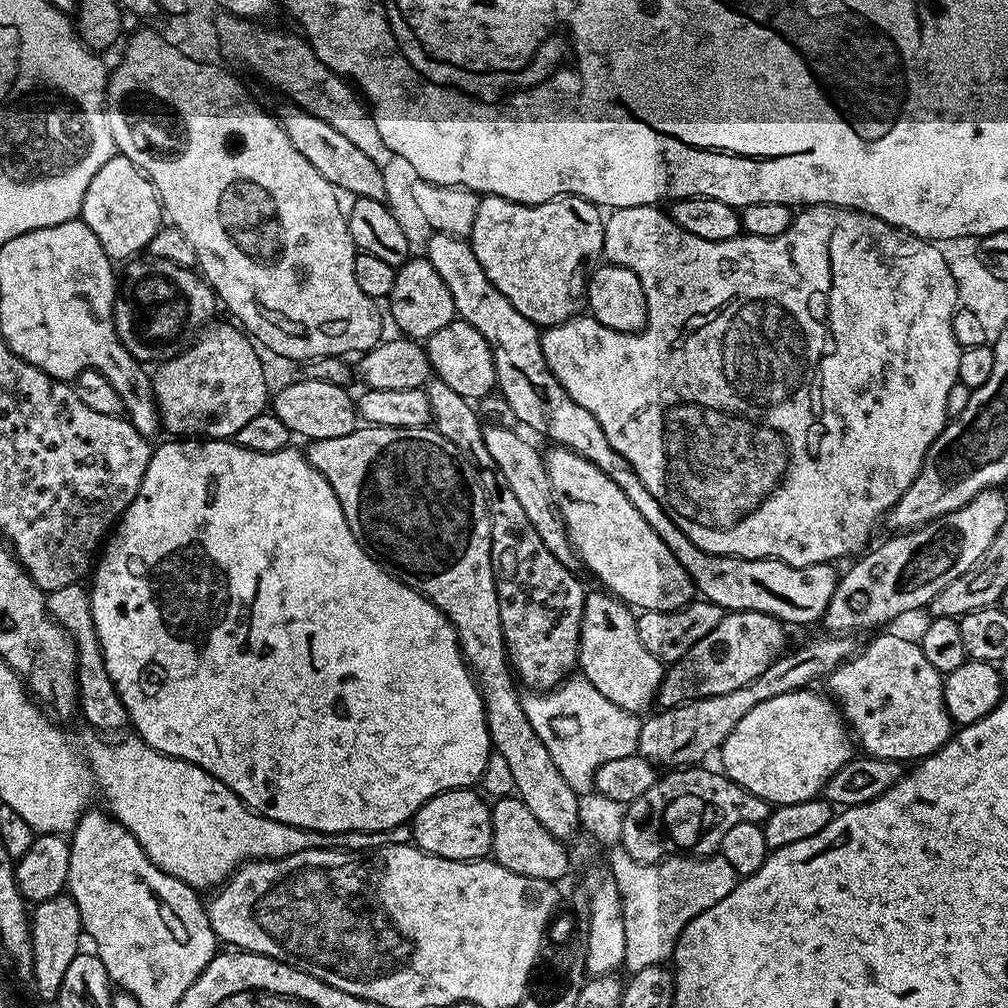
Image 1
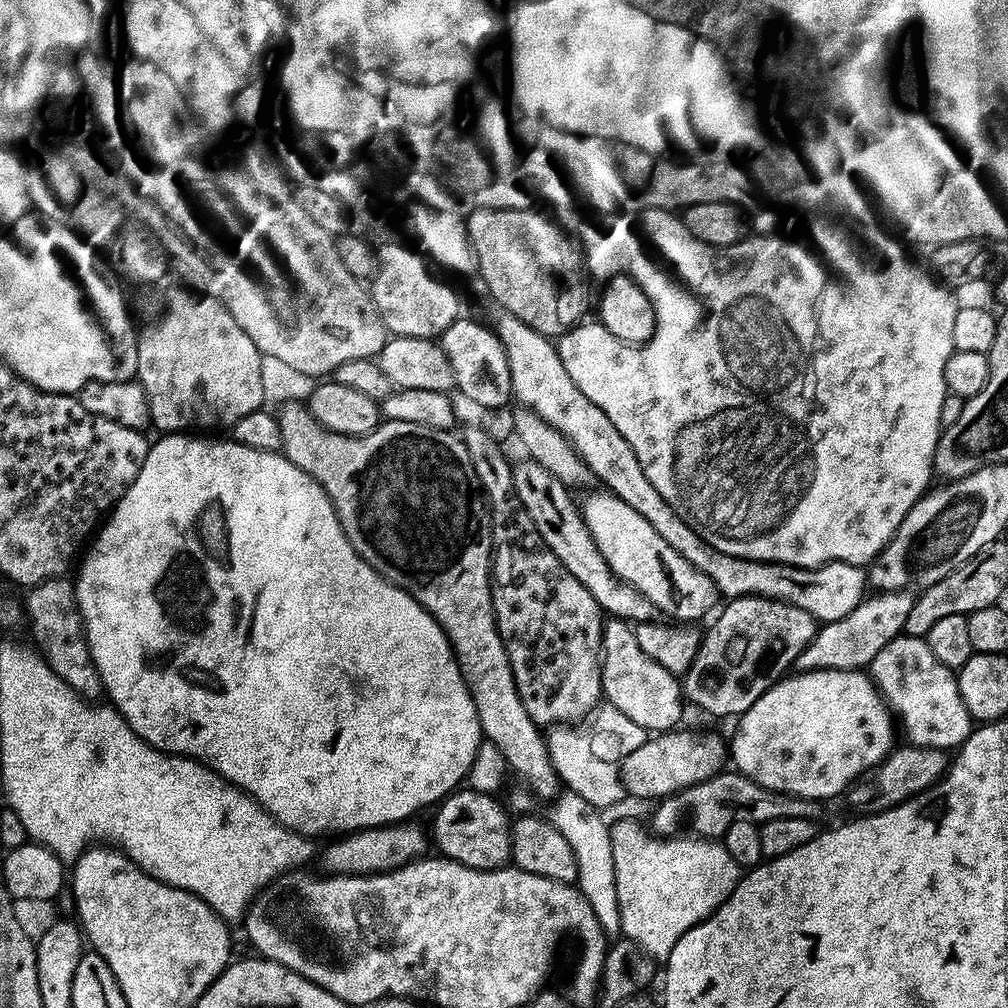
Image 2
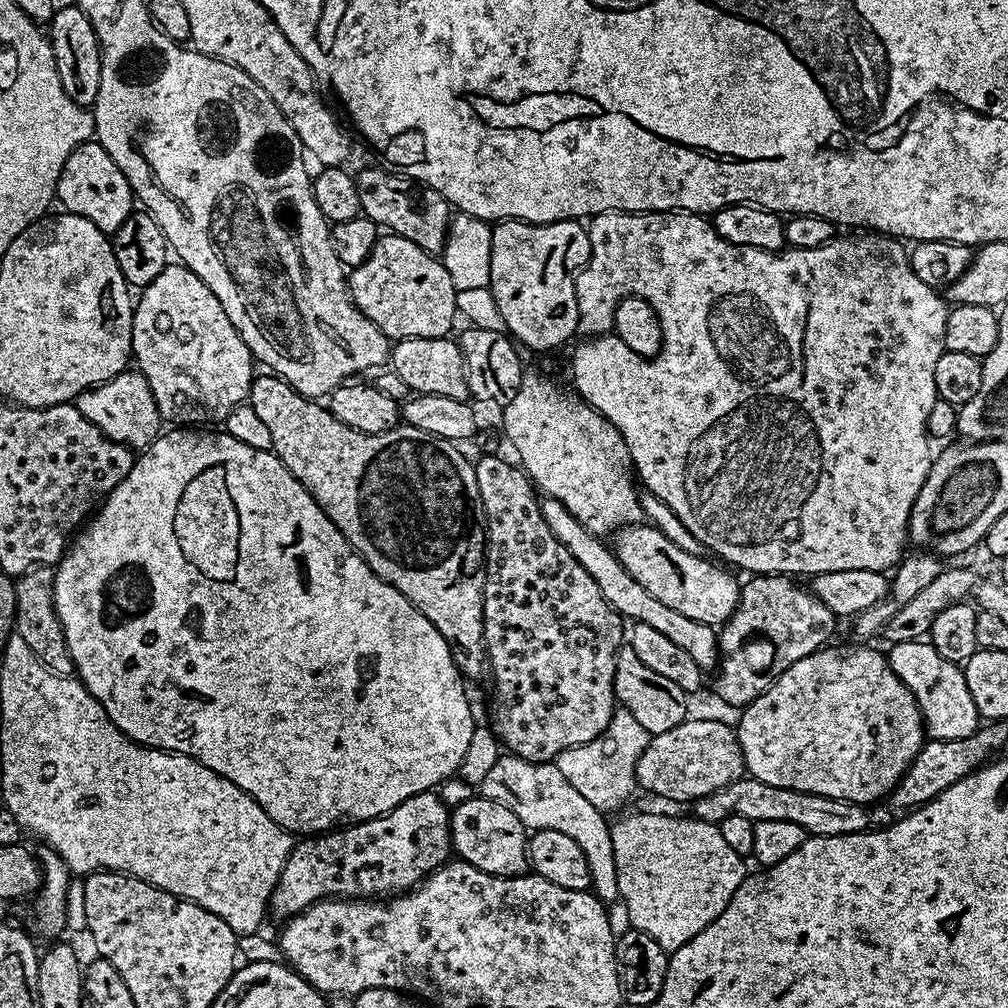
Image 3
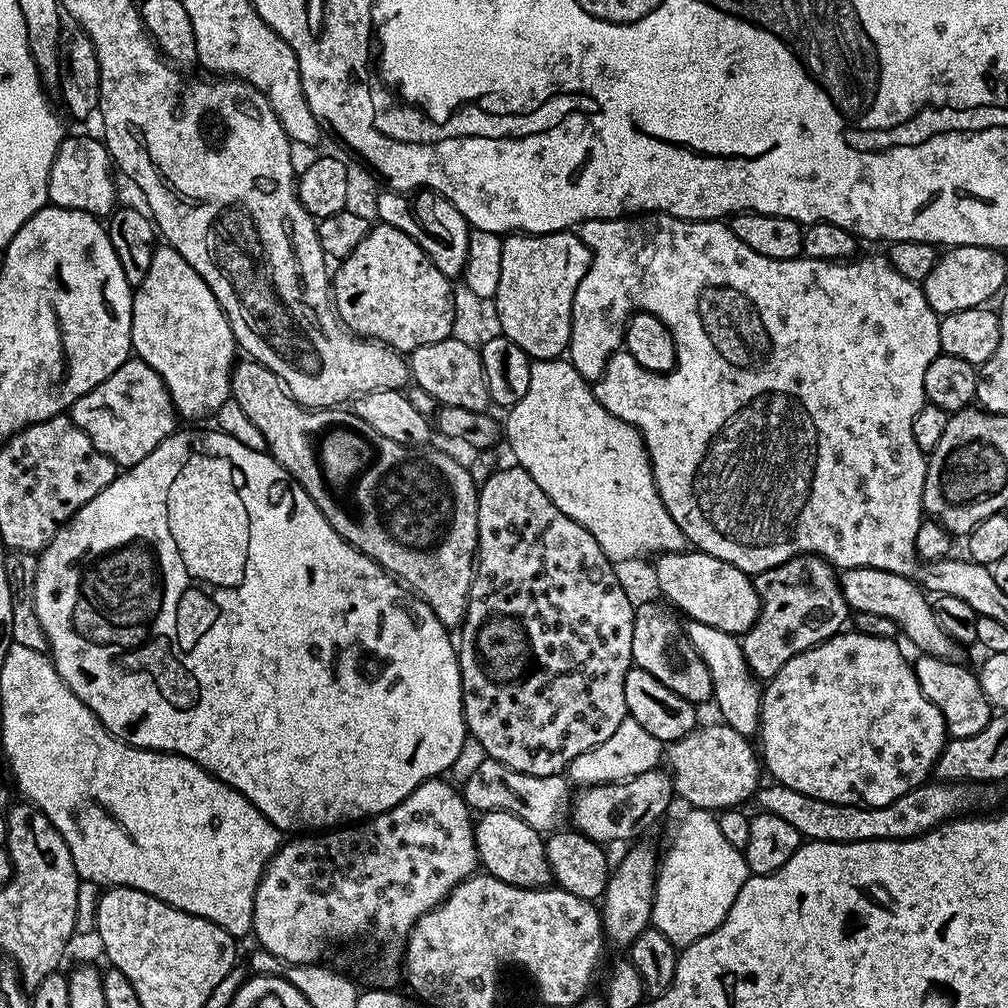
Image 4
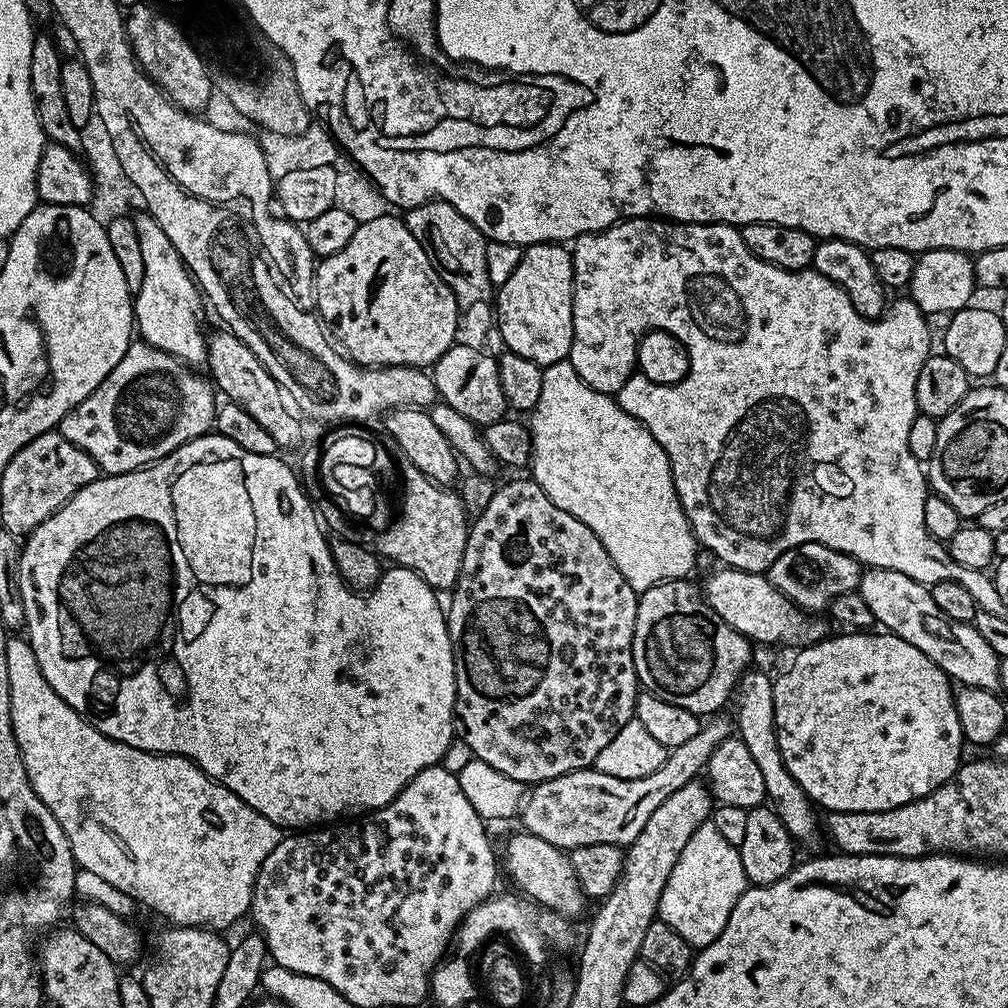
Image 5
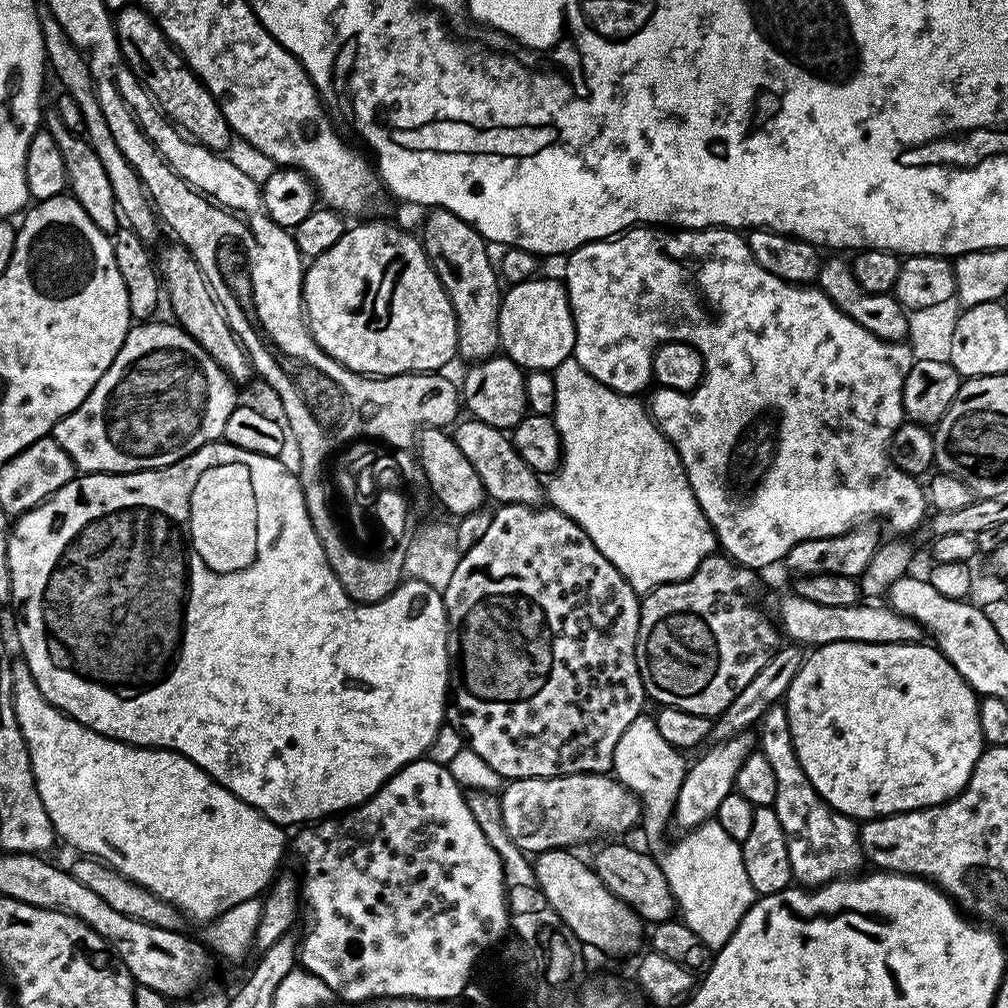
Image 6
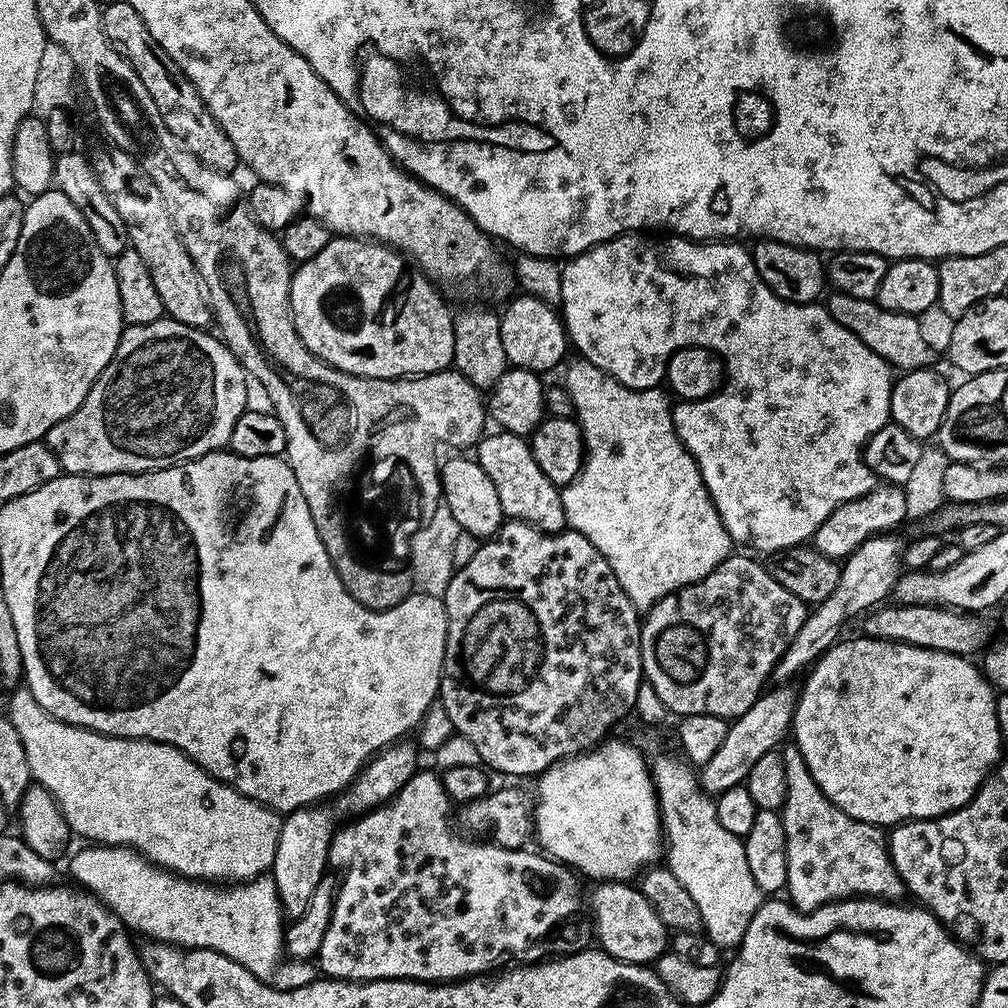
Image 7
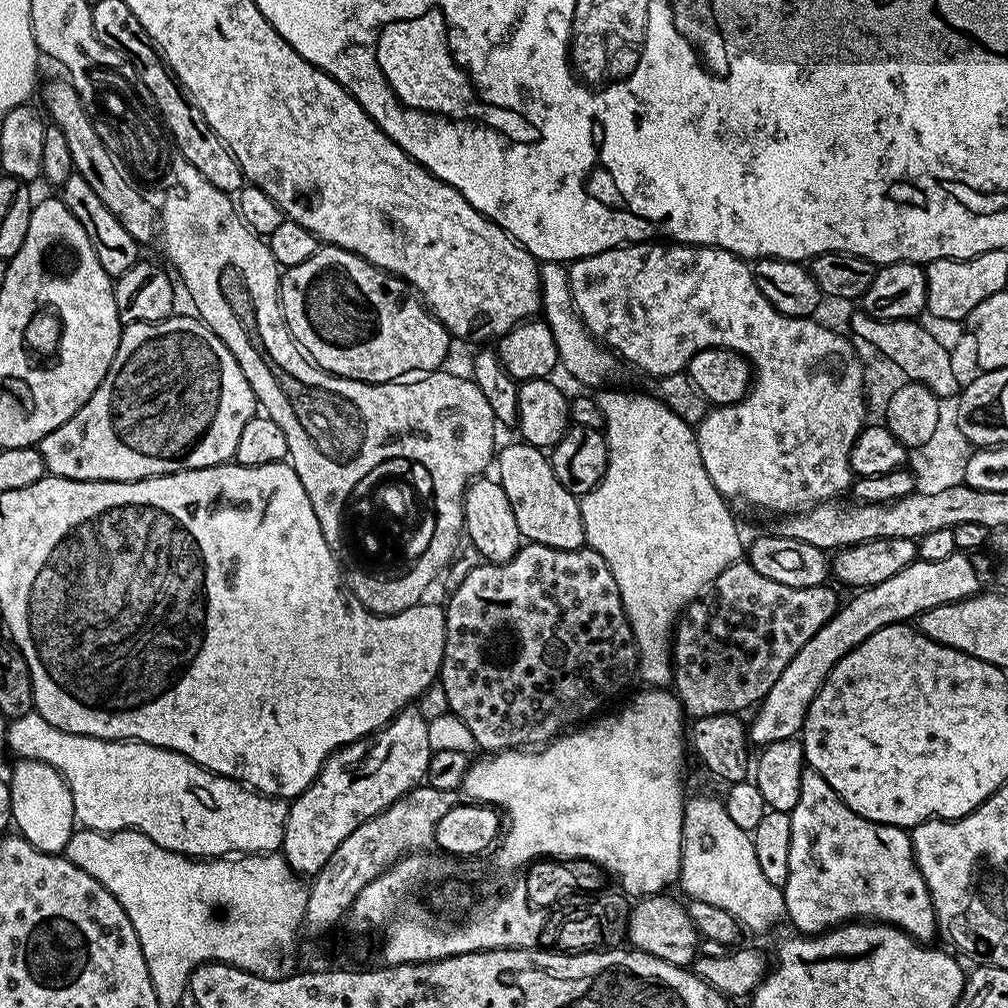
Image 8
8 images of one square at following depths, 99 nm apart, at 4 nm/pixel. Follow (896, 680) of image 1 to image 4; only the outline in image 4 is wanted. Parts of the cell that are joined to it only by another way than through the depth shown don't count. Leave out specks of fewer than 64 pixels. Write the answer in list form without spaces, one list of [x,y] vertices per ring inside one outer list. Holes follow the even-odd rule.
[[[920,654],[917,657],[917,660],[914,660],[914,667],[918,678],[918,686],[922,690],[922,694],[926,698],[930,698],[930,702],[934,702],[934,706],[938,706],[938,710],[944,719],[944,725],[948,727],[948,736],[951,739],[970,738],[970,734],[978,734],[978,730],[982,730],[982,726],[991,722],[994,715],[992,703],[986,698],[986,694],[980,685],[980,677],[973,669],[971,672],[970,669],[963,668],[963,663],[954,660],[943,660],[937,656]]]

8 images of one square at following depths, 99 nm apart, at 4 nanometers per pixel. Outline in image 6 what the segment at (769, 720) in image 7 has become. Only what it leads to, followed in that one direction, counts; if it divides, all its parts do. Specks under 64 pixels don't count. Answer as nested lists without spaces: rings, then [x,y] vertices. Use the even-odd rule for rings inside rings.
[[[741,734],[713,743],[713,748],[705,747],[699,753],[701,756],[693,764],[691,761],[687,765],[674,809],[674,824],[684,828],[680,830],[694,829],[715,817],[718,805],[726,799],[726,794],[735,789],[738,770],[742,770],[742,762],[746,762],[746,758],[754,751],[754,740],[750,737],[751,735]]]

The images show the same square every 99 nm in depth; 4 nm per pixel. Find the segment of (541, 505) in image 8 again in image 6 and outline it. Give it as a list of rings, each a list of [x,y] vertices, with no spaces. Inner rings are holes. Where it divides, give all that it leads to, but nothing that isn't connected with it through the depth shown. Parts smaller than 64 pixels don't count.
[[[464,418],[455,425],[454,439],[458,450],[462,450],[466,458],[470,458],[470,466],[478,470],[478,478],[482,478],[484,494],[489,501],[496,500],[497,505],[531,504],[536,506],[545,499],[546,488],[541,477],[530,466],[526,466],[526,462],[522,462],[518,450],[514,450],[511,439],[501,429],[481,420]]]

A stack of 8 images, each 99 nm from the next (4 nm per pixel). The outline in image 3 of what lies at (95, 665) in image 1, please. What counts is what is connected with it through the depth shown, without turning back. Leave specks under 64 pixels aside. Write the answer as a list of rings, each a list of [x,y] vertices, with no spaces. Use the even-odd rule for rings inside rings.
[[[38,564],[15,577],[18,594],[18,610],[16,611],[15,635],[46,665],[50,671],[59,676],[73,675],[70,650],[66,646],[66,638],[62,630],[62,622],[54,606],[55,571],[47,564]]]

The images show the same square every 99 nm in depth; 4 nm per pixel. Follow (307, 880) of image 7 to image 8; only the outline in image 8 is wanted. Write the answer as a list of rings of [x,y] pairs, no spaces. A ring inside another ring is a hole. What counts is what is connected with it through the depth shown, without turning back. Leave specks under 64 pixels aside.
[[[419,707],[403,708],[385,728],[326,758],[315,784],[295,797],[284,814],[282,854],[295,872],[304,878],[314,877],[358,826],[425,783],[433,754],[428,722],[422,718]]]

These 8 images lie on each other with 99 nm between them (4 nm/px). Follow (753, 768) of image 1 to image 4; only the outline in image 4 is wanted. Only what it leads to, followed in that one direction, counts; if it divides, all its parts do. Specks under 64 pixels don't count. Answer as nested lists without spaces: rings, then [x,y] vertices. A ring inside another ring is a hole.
[[[841,630],[829,640],[823,640],[818,646],[790,658],[790,662],[786,662],[786,666],[782,666],[782,670],[778,670],[776,677],[767,681],[760,697],[758,756],[767,775],[769,772],[772,775],[769,777],[775,783],[785,784],[790,786],[790,790],[798,790],[802,794],[810,794],[810,798],[818,798],[826,802],[859,804],[865,808],[877,808],[902,798],[902,794],[906,794],[912,788],[921,787],[933,775],[946,743],[948,727],[944,725],[944,719],[938,706],[934,706],[934,702],[930,702],[930,698],[926,698],[922,694],[922,690],[918,686],[915,667],[900,653],[900,648],[896,643],[895,639],[874,638],[870,634],[862,634],[855,630]]]

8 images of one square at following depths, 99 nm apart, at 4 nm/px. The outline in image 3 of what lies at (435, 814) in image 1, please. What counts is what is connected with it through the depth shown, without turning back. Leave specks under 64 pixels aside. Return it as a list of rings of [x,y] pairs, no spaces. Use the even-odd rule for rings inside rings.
[[[473,795],[473,800],[464,800],[450,812],[448,825],[452,831],[452,846],[455,855],[464,863],[474,866],[491,876],[519,876],[529,871],[528,838],[523,822],[506,806],[498,806],[498,802],[490,802],[485,796]]]

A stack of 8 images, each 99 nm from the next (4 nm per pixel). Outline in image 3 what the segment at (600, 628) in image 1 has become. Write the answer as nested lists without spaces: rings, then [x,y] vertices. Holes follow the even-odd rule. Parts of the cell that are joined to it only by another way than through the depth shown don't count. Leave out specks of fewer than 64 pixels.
[[[630,646],[621,647],[616,655],[614,690],[619,707],[630,710],[630,714],[634,714],[634,718],[638,718],[639,724],[646,726],[652,736],[674,730],[682,721],[689,719],[689,693],[684,692],[682,686],[674,686],[670,678],[662,678],[662,674],[650,670],[650,666],[646,666],[646,662],[642,662],[642,658],[638,658]]]

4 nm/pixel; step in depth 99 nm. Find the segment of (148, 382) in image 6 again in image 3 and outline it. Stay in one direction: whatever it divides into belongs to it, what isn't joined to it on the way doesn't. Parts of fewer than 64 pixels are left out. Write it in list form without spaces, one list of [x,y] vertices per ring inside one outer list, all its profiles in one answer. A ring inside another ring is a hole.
[[[139,370],[122,371],[103,384],[85,388],[74,403],[80,413],[94,422],[94,426],[98,426],[109,438],[117,440],[119,444],[126,444],[133,450],[147,449],[161,435],[162,421],[154,402],[154,394],[147,378]]]

